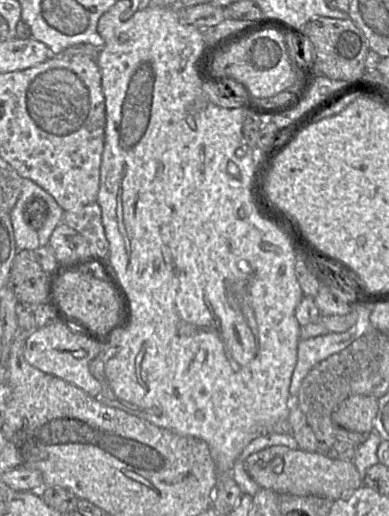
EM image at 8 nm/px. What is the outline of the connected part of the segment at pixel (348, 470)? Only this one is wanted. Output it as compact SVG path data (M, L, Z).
M283 445L267 447L249 455L244 467L261 488L283 494L316 495L337 500L363 485L353 461L330 459L318 452L291 449Z

